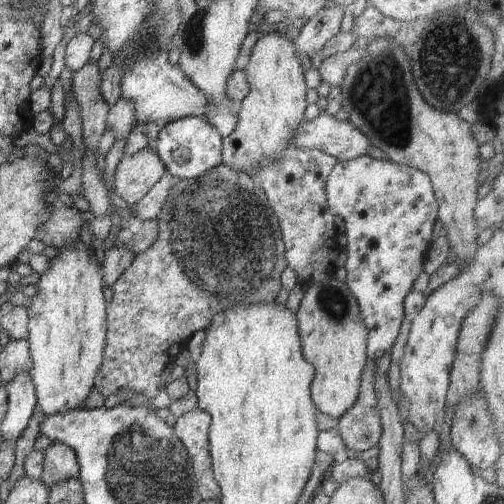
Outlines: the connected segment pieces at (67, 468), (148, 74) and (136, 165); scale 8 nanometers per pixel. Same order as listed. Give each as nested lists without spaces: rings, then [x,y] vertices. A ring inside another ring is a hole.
[[[53,441],[44,452],[45,461],[41,480],[48,488],[54,483],[79,476],[79,464],[74,450],[62,441]]]
[[[138,53],[133,54],[133,60],[125,65],[124,72],[121,80],[122,97],[134,103],[138,129],[147,122],[157,122],[162,127],[188,115],[204,117],[211,109],[205,92],[182,72],[178,64],[170,64],[168,53],[146,58],[141,58]]]
[[[150,147],[140,152],[124,155],[119,161],[114,182],[121,204],[136,204],[160,179],[168,175],[168,170],[160,157]]]

